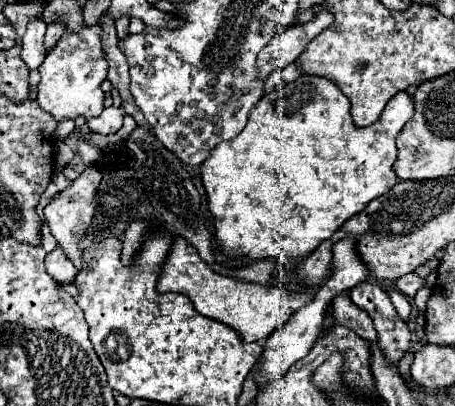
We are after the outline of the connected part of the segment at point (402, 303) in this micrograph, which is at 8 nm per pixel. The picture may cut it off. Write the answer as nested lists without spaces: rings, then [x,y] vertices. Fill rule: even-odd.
[[[385,286],[385,288],[387,288],[387,292],[389,292],[391,302],[395,304],[395,308],[397,308],[397,312],[399,312],[399,316],[401,316],[403,320],[409,320],[409,316],[411,316],[411,304],[409,304],[409,300],[407,300],[401,292],[393,290],[391,286]]]

